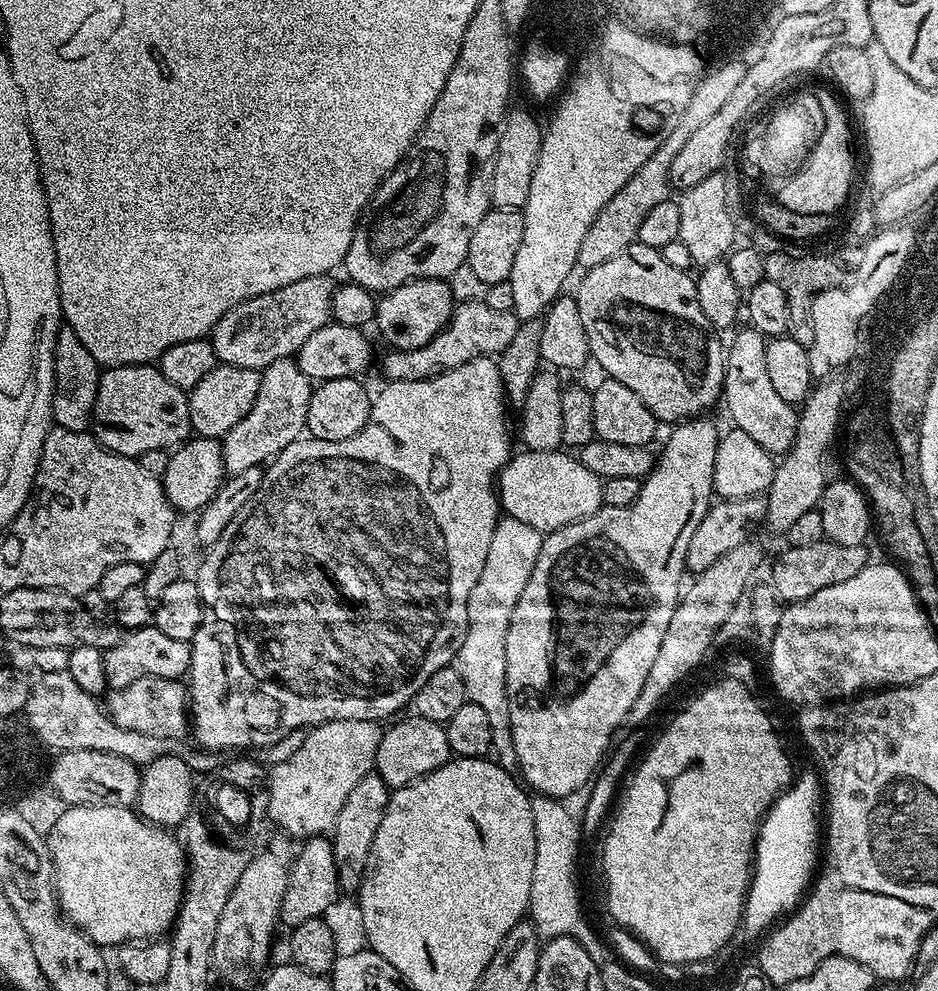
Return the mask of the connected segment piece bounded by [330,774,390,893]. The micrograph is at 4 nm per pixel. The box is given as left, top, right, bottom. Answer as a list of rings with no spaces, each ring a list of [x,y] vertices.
[[[369,774],[358,782],[358,786],[354,786],[354,790],[350,790],[338,814],[330,833],[330,841],[337,864],[338,882],[345,893],[355,893],[360,887],[366,862],[370,858],[370,846],[374,846],[374,834],[378,834],[378,826],[382,826],[382,814],[386,814],[389,795],[388,784],[380,776]]]

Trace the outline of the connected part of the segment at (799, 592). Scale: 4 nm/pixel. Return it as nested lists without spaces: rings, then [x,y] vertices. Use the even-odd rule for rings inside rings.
[[[824,539],[814,546],[785,547],[785,552],[776,560],[772,568],[770,583],[776,590],[776,595],[784,602],[795,602],[810,598],[810,594],[818,594],[826,586],[834,586],[838,582],[846,582],[846,578],[854,578],[858,570],[869,563],[867,547],[838,546],[829,539]]]

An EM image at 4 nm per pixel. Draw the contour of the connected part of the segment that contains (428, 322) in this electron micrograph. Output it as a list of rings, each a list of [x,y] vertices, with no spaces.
[[[440,279],[411,280],[396,287],[393,291],[383,293],[376,303],[375,325],[379,326],[389,344],[397,351],[417,349],[430,342],[448,324],[455,307],[455,300],[447,281]]]

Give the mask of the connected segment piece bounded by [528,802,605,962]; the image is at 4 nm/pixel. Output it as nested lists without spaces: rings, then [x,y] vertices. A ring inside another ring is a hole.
[[[556,802],[552,808],[552,820],[544,820],[537,814],[534,818],[534,882],[530,882],[528,912],[536,933],[544,940],[555,936],[572,936],[597,962],[603,961],[604,948],[590,925],[584,921],[580,909],[580,892],[576,889],[576,859],[580,856],[581,821],[567,808],[567,803]]]

